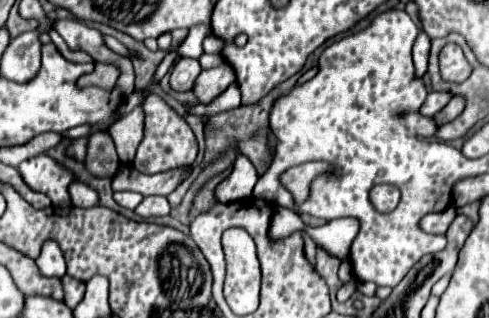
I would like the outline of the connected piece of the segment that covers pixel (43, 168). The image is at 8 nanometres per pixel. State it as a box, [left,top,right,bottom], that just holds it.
[18,155,74,207]

